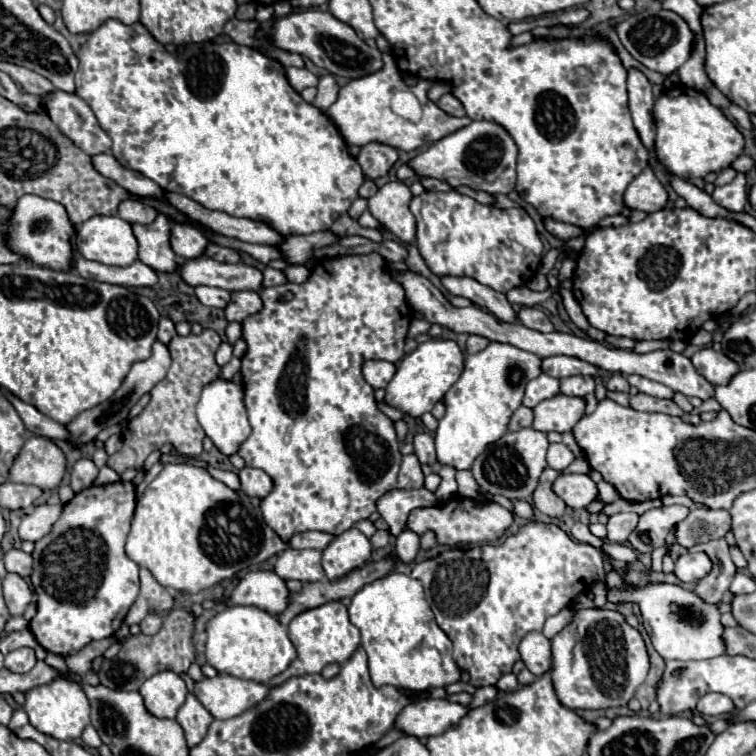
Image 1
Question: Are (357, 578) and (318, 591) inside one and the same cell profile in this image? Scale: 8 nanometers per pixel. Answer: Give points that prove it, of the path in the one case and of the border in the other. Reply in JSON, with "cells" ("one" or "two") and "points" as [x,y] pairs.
{"cells":"one","points":[[336,589]]}

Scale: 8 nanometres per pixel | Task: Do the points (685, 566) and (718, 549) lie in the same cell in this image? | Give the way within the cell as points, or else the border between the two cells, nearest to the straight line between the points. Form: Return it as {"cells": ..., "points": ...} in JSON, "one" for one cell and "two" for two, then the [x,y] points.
{"cells":"two","points":[[690,550],[694,553],[704,552],[712,560],[712,568],[709,574],[701,578],[694,585]]}

